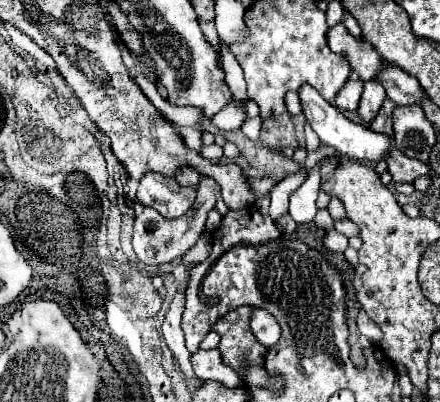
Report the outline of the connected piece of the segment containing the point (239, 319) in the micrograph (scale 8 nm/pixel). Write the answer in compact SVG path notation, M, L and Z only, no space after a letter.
M239 306L213 324L213 330L221 334L219 350L223 362L233 366L235 372L239 372L243 356L249 364L263 364L265 360L267 348L257 344L257 338L253 338L253 332L249 330L249 318L253 310L253 306Z

